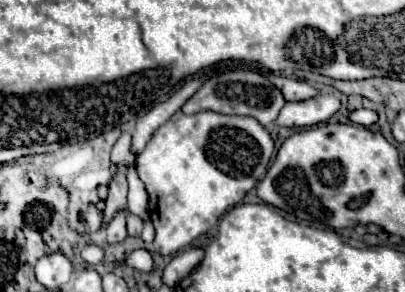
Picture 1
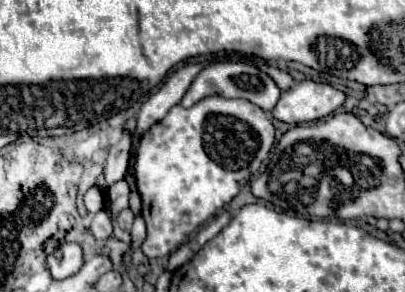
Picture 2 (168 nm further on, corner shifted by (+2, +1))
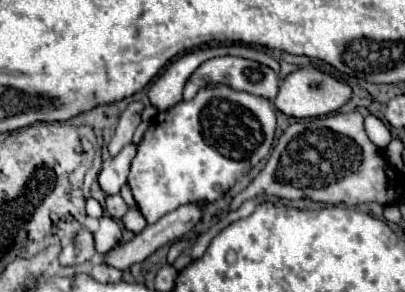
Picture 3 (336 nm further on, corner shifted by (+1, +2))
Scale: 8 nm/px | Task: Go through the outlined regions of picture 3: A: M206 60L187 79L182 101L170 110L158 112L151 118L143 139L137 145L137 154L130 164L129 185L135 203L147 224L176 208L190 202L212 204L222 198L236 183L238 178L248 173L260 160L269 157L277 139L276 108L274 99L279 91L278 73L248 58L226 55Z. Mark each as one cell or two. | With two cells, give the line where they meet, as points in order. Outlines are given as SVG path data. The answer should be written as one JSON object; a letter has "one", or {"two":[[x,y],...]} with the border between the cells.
{"A":{"two":[[182,101],[190,99],[206,85],[222,83],[233,89],[266,97],[272,102]]}}

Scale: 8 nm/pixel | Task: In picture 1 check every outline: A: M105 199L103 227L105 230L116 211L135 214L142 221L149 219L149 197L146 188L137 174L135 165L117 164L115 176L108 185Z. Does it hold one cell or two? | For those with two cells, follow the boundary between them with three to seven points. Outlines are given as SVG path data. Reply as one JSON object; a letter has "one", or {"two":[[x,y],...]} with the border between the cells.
{"A":{"two":[[129,167],[126,170],[126,182],[128,185],[126,207],[128,212]]}}

